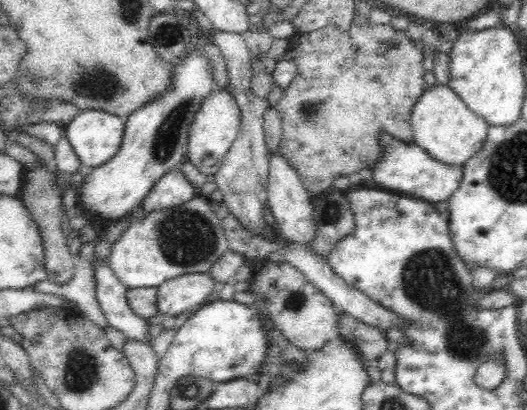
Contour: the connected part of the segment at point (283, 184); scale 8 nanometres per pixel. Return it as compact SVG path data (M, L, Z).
M278 148L268 154L268 159L268 205L277 223L276 232L282 239L293 241L296 245L308 245L316 238L317 231L312 197L305 189L295 168L291 167Z

